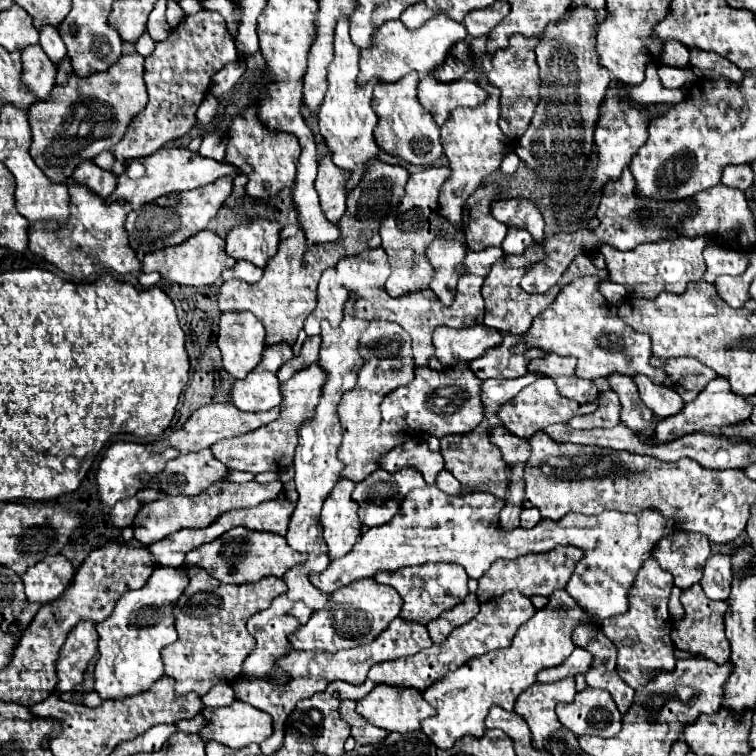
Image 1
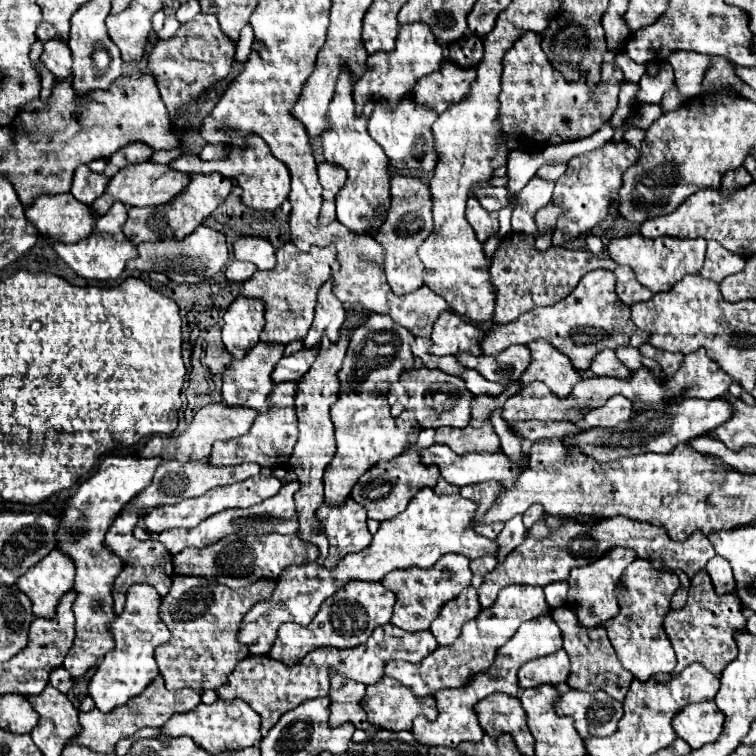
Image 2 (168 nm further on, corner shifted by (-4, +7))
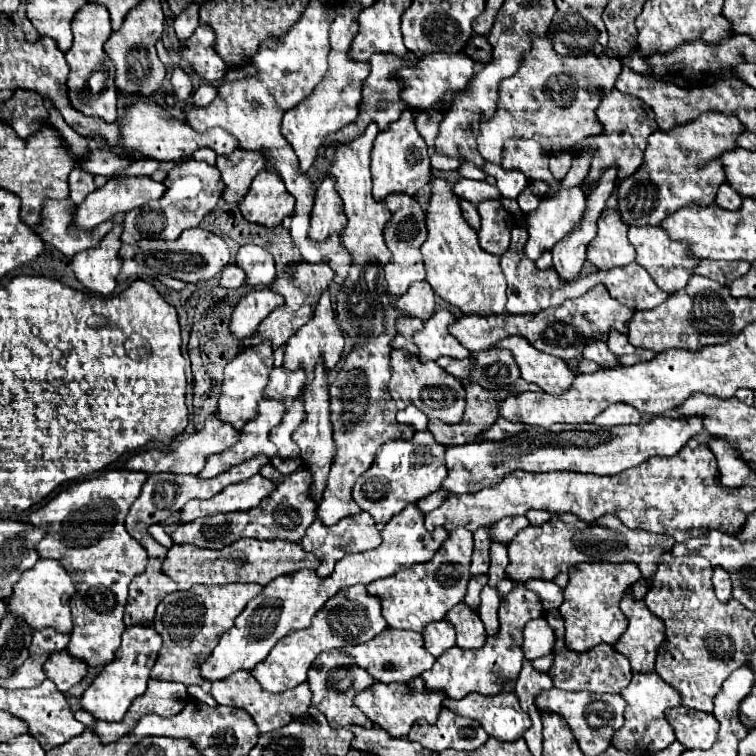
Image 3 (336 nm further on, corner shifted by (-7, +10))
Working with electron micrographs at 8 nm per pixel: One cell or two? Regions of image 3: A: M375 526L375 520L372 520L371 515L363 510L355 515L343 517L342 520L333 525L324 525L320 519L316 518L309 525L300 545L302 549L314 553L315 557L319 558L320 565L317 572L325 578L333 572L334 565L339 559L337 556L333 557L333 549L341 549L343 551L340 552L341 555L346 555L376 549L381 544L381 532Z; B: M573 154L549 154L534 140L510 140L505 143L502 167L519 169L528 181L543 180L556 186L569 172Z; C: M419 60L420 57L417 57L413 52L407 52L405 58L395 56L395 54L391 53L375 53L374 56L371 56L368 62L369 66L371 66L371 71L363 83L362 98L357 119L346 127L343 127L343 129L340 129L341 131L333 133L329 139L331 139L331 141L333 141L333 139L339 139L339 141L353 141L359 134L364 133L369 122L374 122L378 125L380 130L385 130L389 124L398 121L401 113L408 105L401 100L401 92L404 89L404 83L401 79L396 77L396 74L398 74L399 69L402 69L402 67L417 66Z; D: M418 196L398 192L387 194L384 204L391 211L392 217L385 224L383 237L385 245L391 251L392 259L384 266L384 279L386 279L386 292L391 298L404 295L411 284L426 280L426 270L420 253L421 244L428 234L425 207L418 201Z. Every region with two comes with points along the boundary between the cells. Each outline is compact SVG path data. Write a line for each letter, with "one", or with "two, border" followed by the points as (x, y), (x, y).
A: one
B: two, border (550, 154), (547, 166), (551, 176), (557, 182)
C: one
D: one

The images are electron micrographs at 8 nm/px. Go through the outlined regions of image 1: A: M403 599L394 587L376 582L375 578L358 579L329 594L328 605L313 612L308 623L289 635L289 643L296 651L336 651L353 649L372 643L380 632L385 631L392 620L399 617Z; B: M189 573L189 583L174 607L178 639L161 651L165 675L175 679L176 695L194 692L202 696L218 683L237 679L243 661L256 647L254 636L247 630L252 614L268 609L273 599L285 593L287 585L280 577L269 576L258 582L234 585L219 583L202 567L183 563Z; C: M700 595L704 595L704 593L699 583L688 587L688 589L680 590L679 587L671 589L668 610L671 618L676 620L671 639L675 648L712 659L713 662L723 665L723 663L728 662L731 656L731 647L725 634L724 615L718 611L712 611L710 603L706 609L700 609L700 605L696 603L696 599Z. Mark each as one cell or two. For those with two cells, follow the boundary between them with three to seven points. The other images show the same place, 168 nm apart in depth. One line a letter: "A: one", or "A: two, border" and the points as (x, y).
A: one
B: one
C: two, border (681, 590), (678, 598), (684, 613), (682, 617), (675, 619)

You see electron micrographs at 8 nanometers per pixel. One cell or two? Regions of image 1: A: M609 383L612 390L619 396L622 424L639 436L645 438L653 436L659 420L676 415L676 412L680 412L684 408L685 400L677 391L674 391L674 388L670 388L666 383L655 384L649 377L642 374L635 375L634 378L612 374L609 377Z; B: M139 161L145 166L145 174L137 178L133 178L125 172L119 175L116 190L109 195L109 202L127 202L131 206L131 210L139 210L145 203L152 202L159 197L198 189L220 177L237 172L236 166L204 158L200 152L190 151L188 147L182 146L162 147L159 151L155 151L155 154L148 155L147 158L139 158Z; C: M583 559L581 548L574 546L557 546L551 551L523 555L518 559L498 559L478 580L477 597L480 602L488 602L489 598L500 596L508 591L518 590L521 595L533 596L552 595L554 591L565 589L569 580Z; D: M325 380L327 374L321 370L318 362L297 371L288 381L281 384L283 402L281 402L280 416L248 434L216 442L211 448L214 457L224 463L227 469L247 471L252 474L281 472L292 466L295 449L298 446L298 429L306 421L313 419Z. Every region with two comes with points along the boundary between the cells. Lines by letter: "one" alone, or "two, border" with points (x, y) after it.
A: two, border (633, 378), (639, 398), (658, 420)
B: one
C: one
D: one

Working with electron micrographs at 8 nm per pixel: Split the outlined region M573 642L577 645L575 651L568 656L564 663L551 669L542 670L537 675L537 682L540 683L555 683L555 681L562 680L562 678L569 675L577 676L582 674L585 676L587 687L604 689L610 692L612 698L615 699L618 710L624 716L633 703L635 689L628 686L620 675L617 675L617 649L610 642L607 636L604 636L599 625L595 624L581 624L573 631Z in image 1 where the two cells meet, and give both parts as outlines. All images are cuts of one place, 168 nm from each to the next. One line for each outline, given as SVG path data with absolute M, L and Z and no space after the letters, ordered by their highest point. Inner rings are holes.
M581 624L573 631L573 642L584 647L593 656L593 662L585 674L587 687L604 689L615 699L618 710L624 716L633 703L635 689L617 675L617 649L604 636L599 625Z
M576 647L575 651L568 656L564 663L551 669L542 670L537 675L537 682L540 683L555 683L569 675L577 676L588 674L588 670L593 662L593 656L584 647Z

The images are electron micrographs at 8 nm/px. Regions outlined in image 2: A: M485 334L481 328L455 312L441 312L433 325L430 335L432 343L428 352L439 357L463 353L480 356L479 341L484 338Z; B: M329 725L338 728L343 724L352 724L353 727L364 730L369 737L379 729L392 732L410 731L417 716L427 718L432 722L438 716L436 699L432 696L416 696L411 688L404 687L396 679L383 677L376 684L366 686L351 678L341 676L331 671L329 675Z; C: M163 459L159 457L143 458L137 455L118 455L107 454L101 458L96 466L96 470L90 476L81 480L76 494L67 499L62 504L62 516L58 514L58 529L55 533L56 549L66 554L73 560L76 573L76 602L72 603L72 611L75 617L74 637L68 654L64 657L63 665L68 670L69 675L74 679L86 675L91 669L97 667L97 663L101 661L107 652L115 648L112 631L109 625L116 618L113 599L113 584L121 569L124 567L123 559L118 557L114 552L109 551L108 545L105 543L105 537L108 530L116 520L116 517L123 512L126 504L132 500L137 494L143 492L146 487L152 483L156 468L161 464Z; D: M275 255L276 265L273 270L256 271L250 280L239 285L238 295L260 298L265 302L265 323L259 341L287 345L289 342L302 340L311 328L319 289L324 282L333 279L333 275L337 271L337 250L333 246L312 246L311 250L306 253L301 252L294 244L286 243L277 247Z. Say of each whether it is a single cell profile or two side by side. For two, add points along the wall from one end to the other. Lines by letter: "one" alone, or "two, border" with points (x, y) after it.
A: one
B: two, border (366, 686), (359, 703), (366, 712), (365, 717), (367, 721), (378, 729)
C: one
D: one

